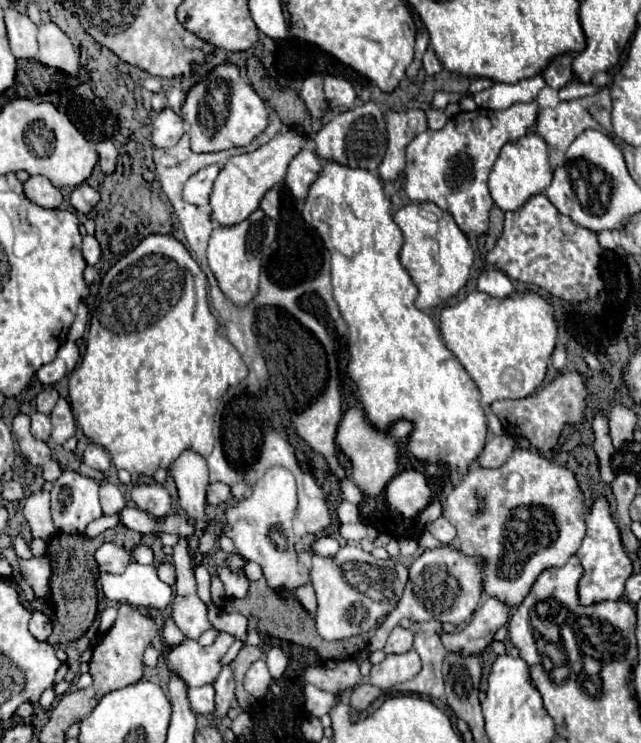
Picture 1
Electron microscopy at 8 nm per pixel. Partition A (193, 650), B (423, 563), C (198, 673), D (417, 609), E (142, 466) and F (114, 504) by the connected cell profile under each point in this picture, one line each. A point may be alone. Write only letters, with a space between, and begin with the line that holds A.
A C
B D
E
F

